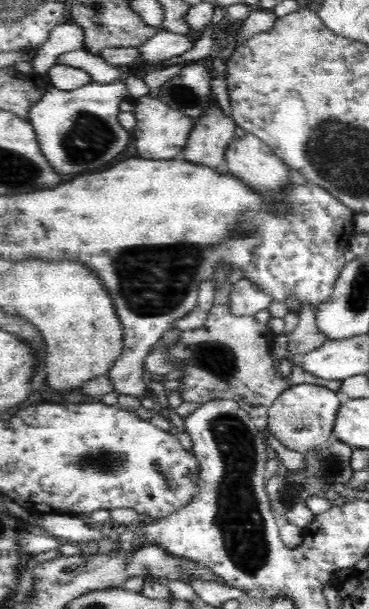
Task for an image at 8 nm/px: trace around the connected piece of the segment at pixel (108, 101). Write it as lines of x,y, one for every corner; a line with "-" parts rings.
43,78
46,90
29,108
26,120
33,125
38,148
47,162
65,176
93,174
107,168
107,164
129,148
129,133
119,123
119,104
128,96
128,88
122,80
103,84
91,82
75,90
59,90
48,78

